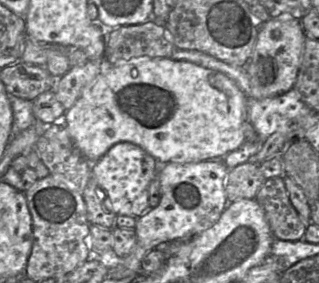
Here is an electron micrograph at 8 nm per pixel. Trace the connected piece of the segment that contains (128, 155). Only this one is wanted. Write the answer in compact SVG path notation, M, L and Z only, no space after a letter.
M131 142L114 144L98 161L91 164L91 176L105 191L105 203L116 215L140 217L148 208L149 185L155 175L156 159Z

